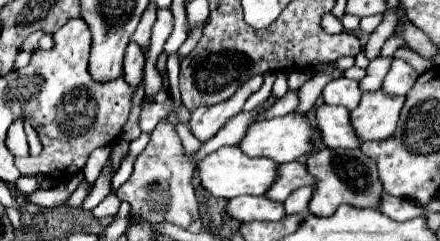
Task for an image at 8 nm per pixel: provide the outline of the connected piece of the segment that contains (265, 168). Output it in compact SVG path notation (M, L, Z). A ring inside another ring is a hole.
M225 146L199 162L199 178L201 186L215 198L231 200L243 194L265 194L279 178L279 162L271 158L251 158L243 154L239 146Z

